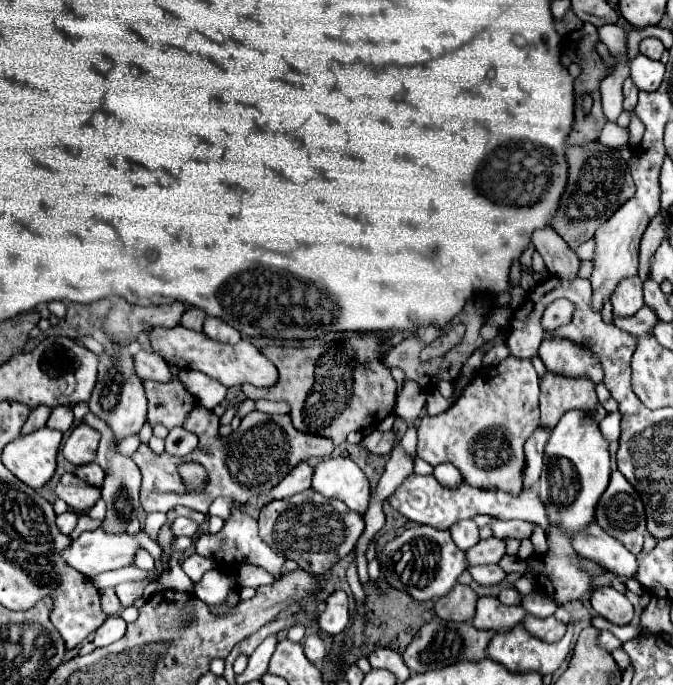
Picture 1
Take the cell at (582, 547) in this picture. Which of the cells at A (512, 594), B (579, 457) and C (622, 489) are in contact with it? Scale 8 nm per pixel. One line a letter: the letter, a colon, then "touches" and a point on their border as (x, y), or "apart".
A: apart
B: touches (583, 527)
C: touches (614, 539)

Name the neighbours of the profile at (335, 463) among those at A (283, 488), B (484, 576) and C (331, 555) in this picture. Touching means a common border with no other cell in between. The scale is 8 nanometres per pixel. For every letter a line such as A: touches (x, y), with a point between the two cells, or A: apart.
A: touches (312, 477)
B: apart
C: touches (338, 500)

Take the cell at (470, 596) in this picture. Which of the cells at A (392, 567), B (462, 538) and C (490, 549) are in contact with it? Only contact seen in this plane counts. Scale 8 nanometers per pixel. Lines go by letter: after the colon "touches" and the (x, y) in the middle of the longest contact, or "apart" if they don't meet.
A: touches (446, 593)
B: apart
C: apart

